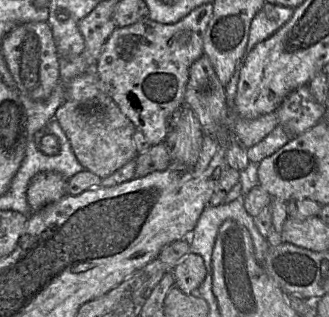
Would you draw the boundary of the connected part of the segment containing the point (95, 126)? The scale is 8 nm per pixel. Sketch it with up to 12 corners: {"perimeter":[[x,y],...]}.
{"perimeter":[[113,101],[55,118],[84,169],[102,179],[138,155],[136,127]]}

